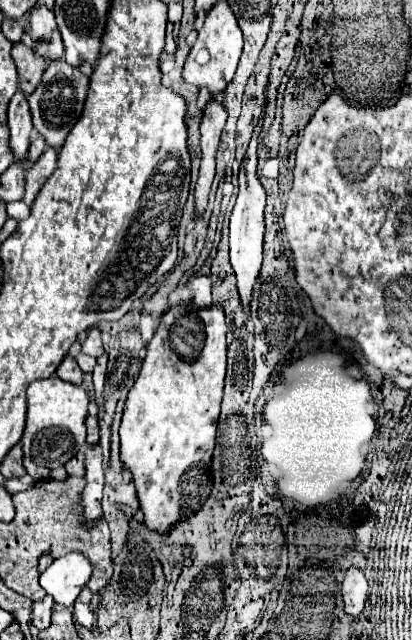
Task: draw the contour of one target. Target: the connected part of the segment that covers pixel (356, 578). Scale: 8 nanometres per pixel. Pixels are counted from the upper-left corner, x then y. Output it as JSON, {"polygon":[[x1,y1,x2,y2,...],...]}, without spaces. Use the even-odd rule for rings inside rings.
{"polygon":[[350,567,346,571,344,583,342,583,342,597,344,597,346,613,352,617,358,617,368,599,368,581,358,567]]}

